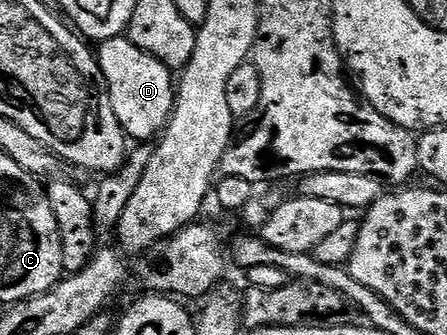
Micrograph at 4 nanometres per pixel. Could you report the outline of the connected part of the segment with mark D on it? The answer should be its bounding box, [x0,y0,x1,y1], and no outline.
[97,36,177,141]

